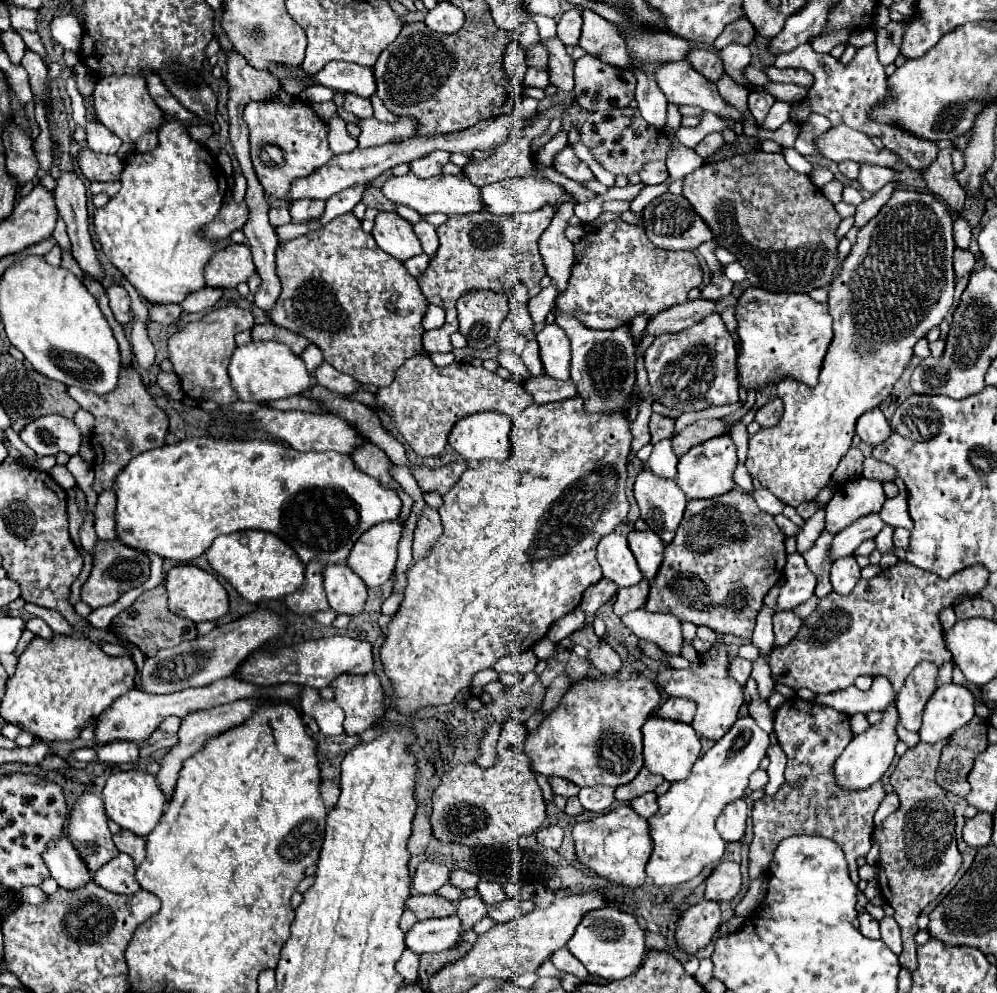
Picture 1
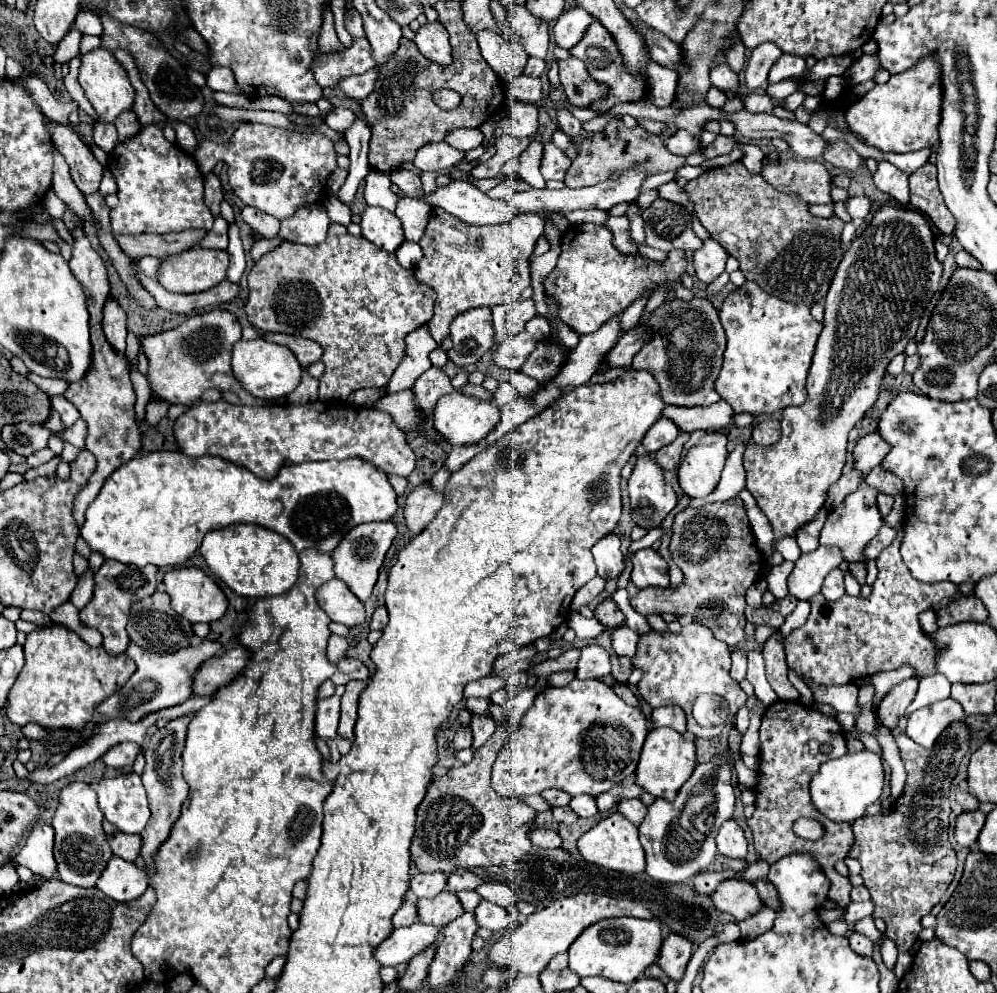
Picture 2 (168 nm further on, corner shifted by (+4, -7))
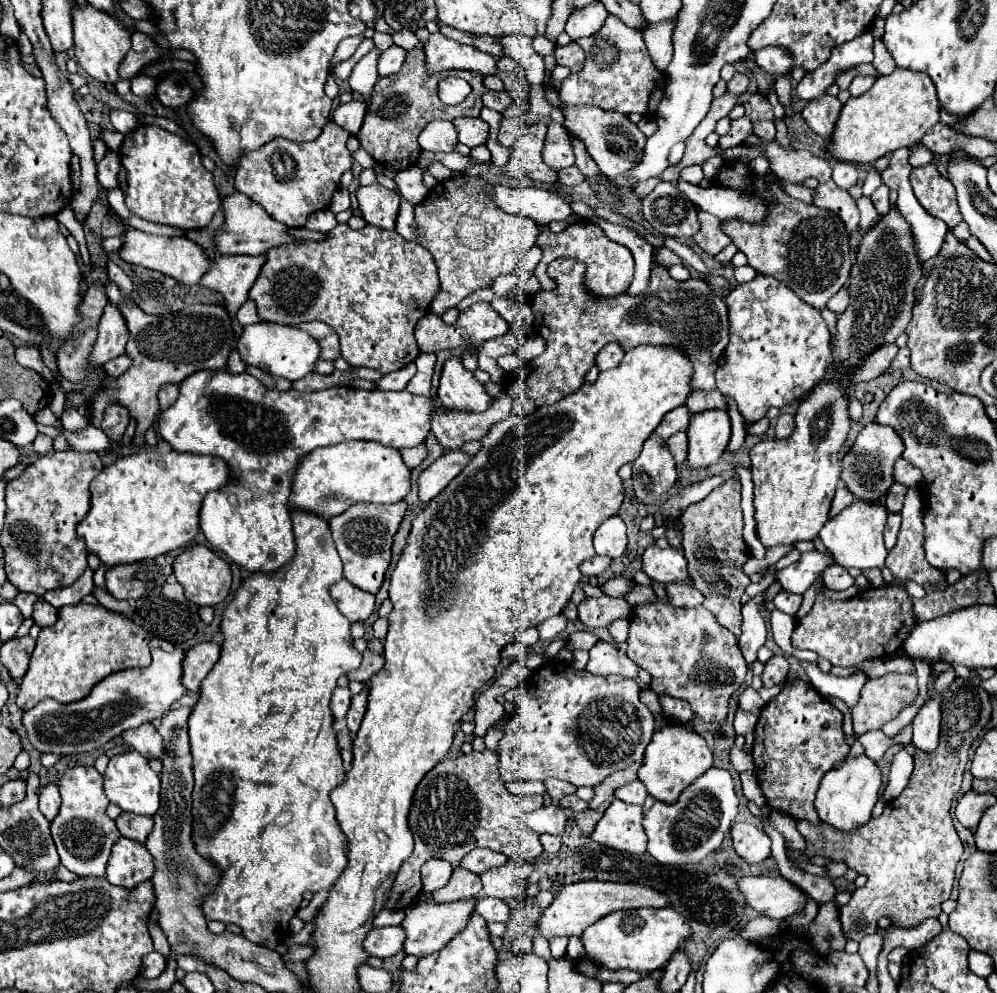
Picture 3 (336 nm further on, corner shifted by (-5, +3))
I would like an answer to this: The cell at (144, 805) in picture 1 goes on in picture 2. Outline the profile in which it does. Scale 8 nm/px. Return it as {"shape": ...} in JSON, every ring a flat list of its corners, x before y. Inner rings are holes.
{"shape":[[137,773,107,777,97,783,99,807,109,823,123,833,141,833,149,821,149,801]]}

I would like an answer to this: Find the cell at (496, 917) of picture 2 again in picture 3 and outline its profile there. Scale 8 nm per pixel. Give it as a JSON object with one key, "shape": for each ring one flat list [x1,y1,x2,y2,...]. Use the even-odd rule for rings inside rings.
{"shape":[[480,897,476,903,476,911,486,919,486,921,500,921,508,923,510,917,510,907,506,901,496,899,496,897]]}

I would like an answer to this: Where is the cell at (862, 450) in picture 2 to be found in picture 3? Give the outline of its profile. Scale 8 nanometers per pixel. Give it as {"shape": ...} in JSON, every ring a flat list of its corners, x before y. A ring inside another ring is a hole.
{"shape":[[868,423,858,433,856,443,852,445,850,453,846,457,842,457,840,481,844,483,844,487,850,493,854,493,854,497,858,497,862,501,870,501,870,503,882,503,886,499,890,485,894,483,892,469,894,469,896,459,900,459,902,451,904,451,904,443,894,433,894,429,880,425,880,423]]}

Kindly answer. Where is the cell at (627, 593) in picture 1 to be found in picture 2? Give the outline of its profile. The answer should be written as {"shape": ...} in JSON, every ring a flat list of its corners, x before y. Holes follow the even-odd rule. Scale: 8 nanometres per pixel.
{"shape":[[607,599,607,601,603,601,597,607,597,619,603,625,611,627,611,629,615,629,615,627,619,627,619,625,625,623,625,615,623,615,623,611,617,607,617,603,613,599]]}

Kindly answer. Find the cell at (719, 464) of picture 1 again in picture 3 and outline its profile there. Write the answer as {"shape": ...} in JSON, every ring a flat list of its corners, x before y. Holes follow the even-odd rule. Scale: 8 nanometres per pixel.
{"shape":[[722,409,692,413,686,433,690,467,714,465,730,441,730,417]]}

